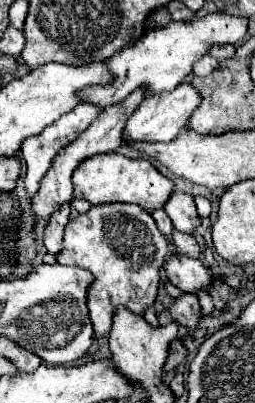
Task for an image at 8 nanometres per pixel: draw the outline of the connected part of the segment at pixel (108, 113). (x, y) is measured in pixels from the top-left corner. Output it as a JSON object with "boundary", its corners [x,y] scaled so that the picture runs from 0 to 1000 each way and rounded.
{"boundary":[[[541,221],[541,231],[518,231],[510,241],[494,241],[471,261],[431,261],[416,266],[353,310],[345,320],[329,320],[275,360],[243,365],[227,375],[227,390],[212,390],[188,429],[165,439],[149,479],[125,489],[125,529],[133,529],[133,548],[188,548],[204,538],[204,529],[220,529],[220,519],[235,519],[235,509],[275,504],[282,499],[282,474],[290,474],[290,454],[282,454],[282,429],[290,419],[361,385],[384,385],[400,375],[455,375],[478,360],[478,320],[494,295],[525,280],[525,270],[557,256],[565,231]]]}

